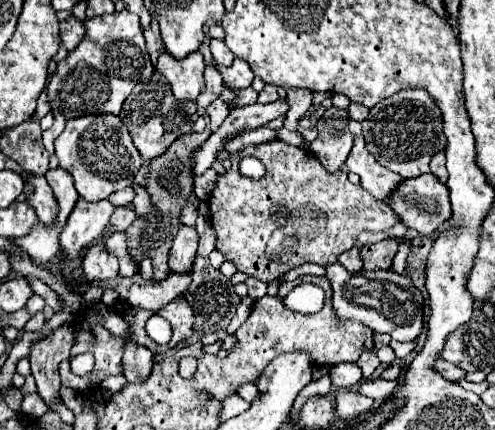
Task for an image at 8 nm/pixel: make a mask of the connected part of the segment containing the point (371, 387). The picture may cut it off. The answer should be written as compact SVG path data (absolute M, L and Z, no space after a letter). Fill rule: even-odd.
M374 378L374 380L364 380L358 386L358 392L364 392L366 396L374 398L376 402L384 402L390 394L394 394L398 388L396 380L382 380L382 378Z

